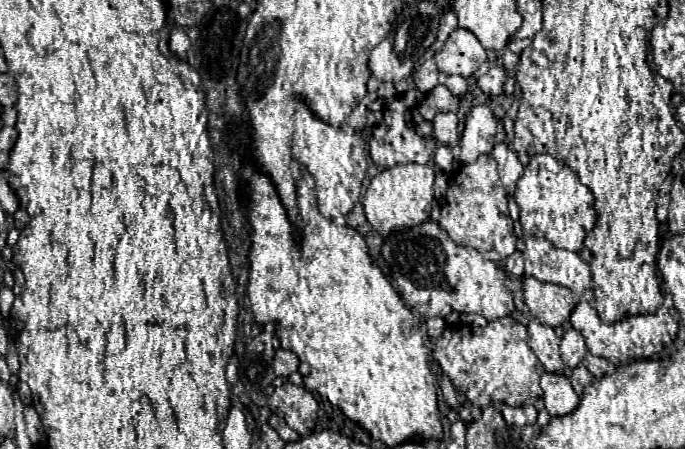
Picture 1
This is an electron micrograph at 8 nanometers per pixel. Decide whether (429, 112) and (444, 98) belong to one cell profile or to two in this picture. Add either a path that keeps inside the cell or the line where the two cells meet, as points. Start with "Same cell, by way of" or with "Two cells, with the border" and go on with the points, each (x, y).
Same cell, by way of (433, 101)

